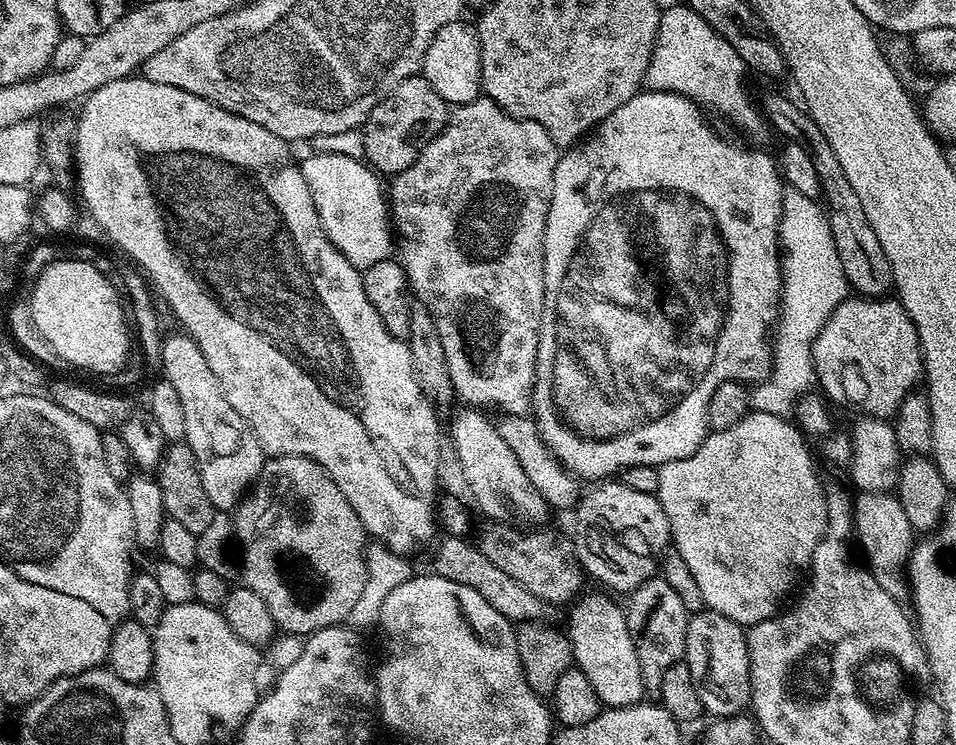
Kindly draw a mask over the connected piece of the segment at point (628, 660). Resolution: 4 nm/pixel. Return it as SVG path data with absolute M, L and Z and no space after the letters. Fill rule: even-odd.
M585 591L571 605L566 635L572 643L572 659L575 667L590 678L594 694L598 694L604 708L628 708L645 699L642 669L638 667L638 654L634 654L634 638L630 638L625 609L611 600L611 595Z

